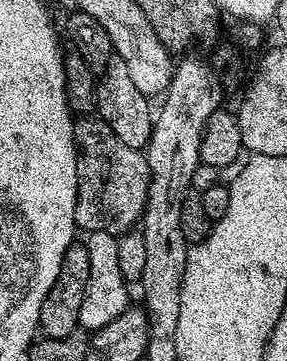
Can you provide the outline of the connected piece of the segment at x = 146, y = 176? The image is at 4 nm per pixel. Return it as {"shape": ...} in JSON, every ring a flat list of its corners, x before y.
{"shape":[[87,115,85,118,78,118,74,121,74,147,78,149,78,193,76,194,76,214,74,215,74,223,79,229,83,228,83,233,103,232,104,234,112,234,113,236,125,236,127,232,139,227,142,215,146,209,146,199,148,198,148,186,150,185,150,161,139,149,132,146,124,146,124,142,120,142,120,138,116,138,116,134,112,134,112,126,108,126,97,115]]}

